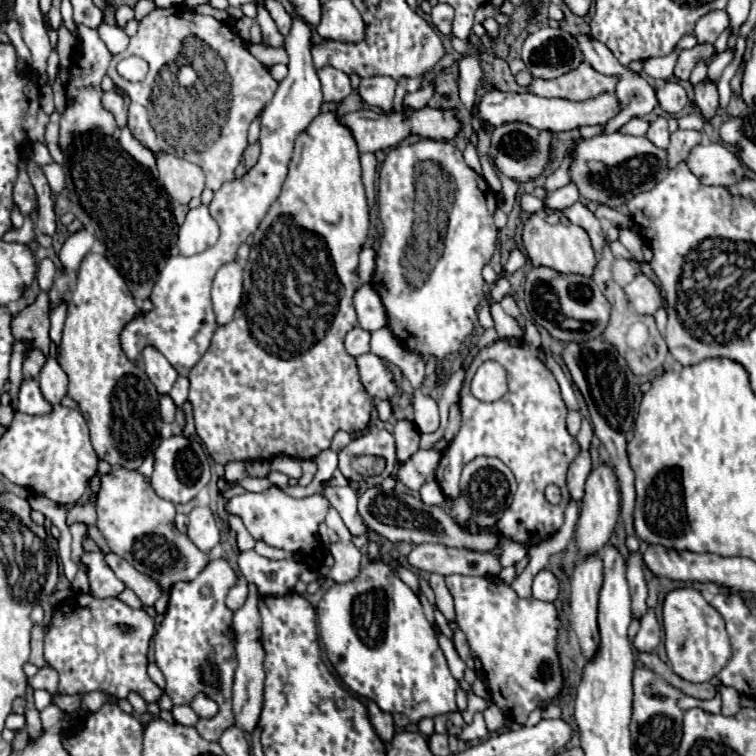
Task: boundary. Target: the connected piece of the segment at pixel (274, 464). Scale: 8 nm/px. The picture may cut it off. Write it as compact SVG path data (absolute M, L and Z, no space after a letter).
M274 457L270 461L270 469L272 471L280 471L288 477L294 477L294 479L300 479L302 477L302 467L300 467L300 459L294 459L294 457Z

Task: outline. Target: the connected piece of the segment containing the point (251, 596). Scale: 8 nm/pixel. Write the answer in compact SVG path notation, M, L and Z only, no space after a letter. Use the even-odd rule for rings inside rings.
M248 585L248 601L234 613L234 645L236 645L236 677L234 677L234 715L236 723L244 731L252 731L260 719L262 699L264 699L264 649L260 645L262 629L260 629L260 611L258 611L260 593L256 593L256 585Z

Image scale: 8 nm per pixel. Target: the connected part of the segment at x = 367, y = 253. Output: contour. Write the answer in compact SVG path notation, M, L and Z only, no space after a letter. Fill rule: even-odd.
M364 247L362 253L360 253L360 267L358 267L358 275L364 283L370 283L372 279L372 273L374 273L374 249L372 247Z

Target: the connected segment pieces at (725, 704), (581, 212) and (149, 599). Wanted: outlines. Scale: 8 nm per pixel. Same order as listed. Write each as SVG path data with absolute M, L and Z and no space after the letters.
M714 679L714 685L720 687L720 693L722 693L722 713L726 717L734 715L736 711L740 711L740 693L736 689L730 689L730 687L724 687L718 679Z
M574 203L572 207L564 209L564 215L574 223L574 225L580 225L588 235L590 235L590 241L592 241L592 247L596 253L600 253L600 249L604 249L604 243L606 243L606 235L600 227L600 221L594 217L594 213L584 205L584 203Z
M106 553L104 559L106 559L108 567L116 573L116 577L138 595L138 599L142 601L144 607L152 607L156 603L156 599L162 595L160 587L150 577L138 573L132 565L128 565L128 561L118 557L116 553Z

